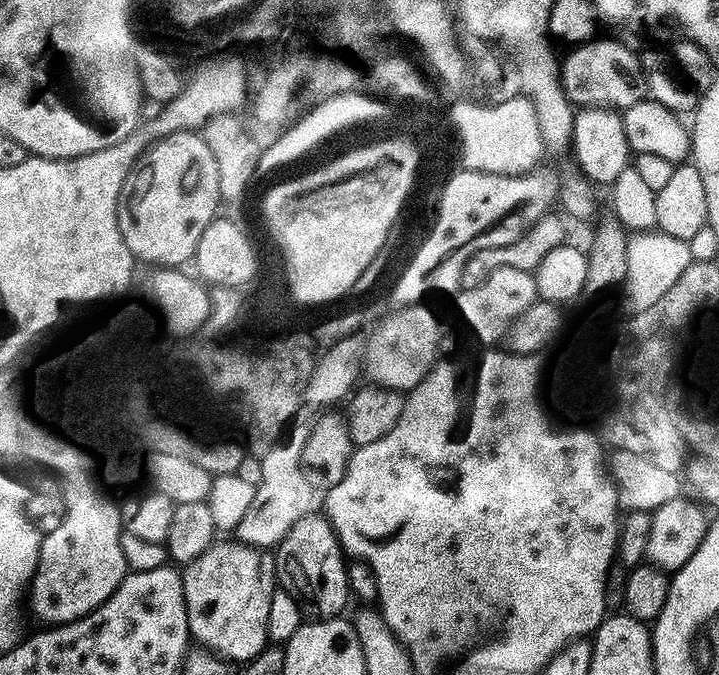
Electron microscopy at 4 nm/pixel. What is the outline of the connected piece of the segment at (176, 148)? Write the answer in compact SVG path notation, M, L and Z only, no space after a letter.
M178 131L142 152L119 194L118 222L133 259L153 267L183 267L193 259L202 232L219 213L216 161L201 133Z

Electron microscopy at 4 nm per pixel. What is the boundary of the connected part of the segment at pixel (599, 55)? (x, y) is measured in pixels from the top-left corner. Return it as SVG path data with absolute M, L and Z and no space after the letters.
M593 38L577 44L568 57L559 65L560 84L564 93L576 106L609 106L623 110L645 99L648 78L641 56L635 47L624 45L619 40Z

